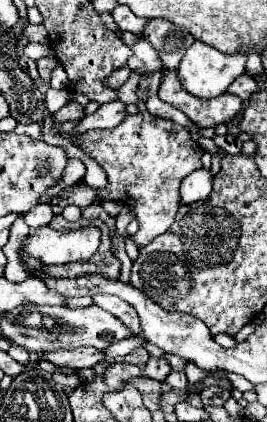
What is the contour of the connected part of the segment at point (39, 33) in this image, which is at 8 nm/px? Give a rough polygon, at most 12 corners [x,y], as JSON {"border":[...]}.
{"border":[[24,22],[22,36],[30,42],[46,42],[46,28]]}

